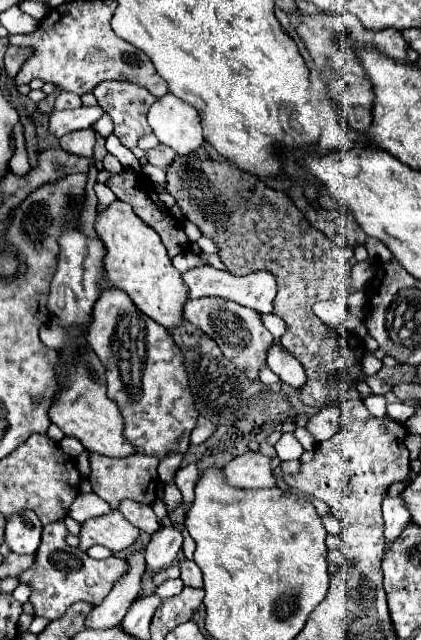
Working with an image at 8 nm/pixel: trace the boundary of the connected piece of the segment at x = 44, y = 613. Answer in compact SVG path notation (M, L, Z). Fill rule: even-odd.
M55 521L51 525L43 527L43 537L41 537L41 545L35 553L35 563L31 569L23 571L17 579L19 583L25 583L31 587L31 595L29 595L29 603L33 605L35 617L45 617L45 619L59 619L67 607L71 603L77 601L85 601L91 605L99 605L109 591L113 589L113 585L127 573L127 561L119 559L119 557L109 557L105 561L97 561L91 559L85 552L81 552L78 548L70 548L65 543L67 537L67 529L63 521Z

